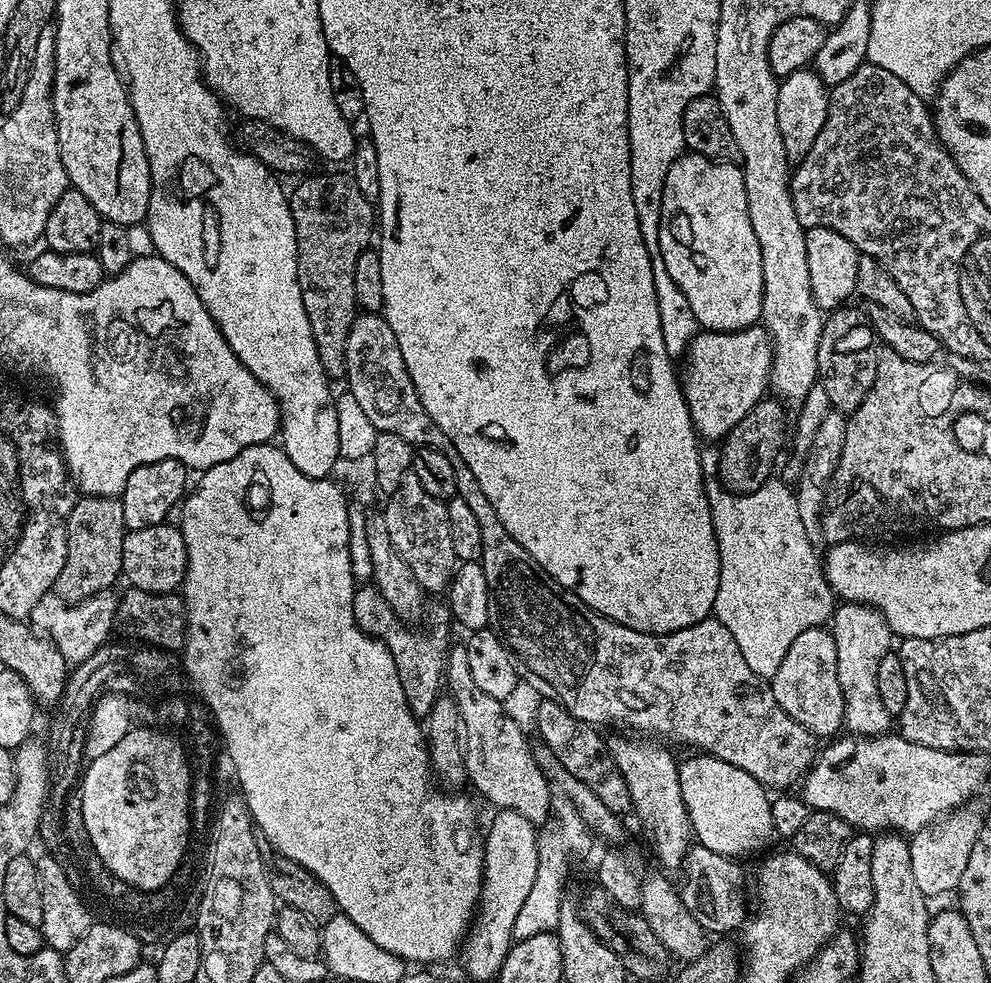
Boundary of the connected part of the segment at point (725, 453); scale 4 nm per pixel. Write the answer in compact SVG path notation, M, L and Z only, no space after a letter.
M765 398L752 408L734 430L727 433L722 443L719 445L720 467L718 469L718 479L729 492L737 494L747 494L758 490L773 475L772 467L776 464L776 451L779 450L780 444L787 443L788 433L786 434L786 415L783 404L774 398Z

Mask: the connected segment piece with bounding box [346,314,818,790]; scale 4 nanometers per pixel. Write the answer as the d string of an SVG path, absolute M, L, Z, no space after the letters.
M360 314L350 326L350 338L346 338L346 388L378 432L398 434L398 438L406 438L406 442L417 449L433 448L450 458L450 466L454 466L456 495L470 506L482 530L479 563L485 570L488 587L488 623L492 631L502 637L522 669L522 680L534 686L543 699L558 702L574 714L574 718L593 726L613 720L628 728L657 732L660 736L693 744L693 749L716 756L753 775L768 790L772 787L788 790L791 784L799 785L803 781L816 761L817 737L778 706L771 683L746 666L746 658L742 658L734 634L730 634L722 622L709 618L677 632L639 632L586 606L580 596L566 590L534 562L531 554L508 533L506 526L502 526L498 510L494 510L490 498L482 494L482 486L478 486L478 478L470 474L470 466L462 462L446 434L438 430L438 422L426 414L426 406L422 406L422 398L418 398L418 390L406 370L402 350L398 350L398 338L394 338L394 330L390 330L383 315Z

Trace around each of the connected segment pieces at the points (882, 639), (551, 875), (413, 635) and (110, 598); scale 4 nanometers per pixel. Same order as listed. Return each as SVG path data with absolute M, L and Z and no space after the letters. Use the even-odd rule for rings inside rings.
M840 602L835 605L830 621L830 631L834 638L834 646L838 649L838 686L842 686L842 698L844 699L844 728L849 733L858 736L883 736L889 731L890 717L886 706L882 706L882 698L878 695L878 662L889 655L888 648L894 644L894 634L882 618L877 608L870 604L854 604Z
M553 791L551 810L549 820L537 831L538 870L530 895L518 914L513 935L515 941L556 930L558 918L561 916L561 902L566 898L564 884L570 872L570 860L580 860L592 850L593 833L564 792Z
M368 582L357 587L354 594L354 618L356 625L367 636L380 640L390 650L394 658L394 666L398 666L398 682L402 682L402 690L406 693L406 702L410 710L418 718L426 718L432 713L432 707L442 696L442 677L444 665L450 647L448 640L449 609L441 606L432 620L428 632L415 632L415 627L409 626L405 621L390 610L386 598L376 588L376 585ZM444 619L447 620L448 624Z
M109 590L99 592L85 600L79 600L77 604L69 604L55 594L43 596L34 606L30 615L33 625L41 633L47 635L58 646L58 650L68 661L69 665L81 664L94 650L98 650L113 635L116 623L117 593Z

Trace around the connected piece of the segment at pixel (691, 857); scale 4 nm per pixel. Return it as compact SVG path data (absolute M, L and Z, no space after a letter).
M693 843L684 856L682 873L684 881L679 881L678 891L686 910L698 918L704 931L732 932L741 927L746 919L744 912L744 872L735 859L714 853L706 846Z

